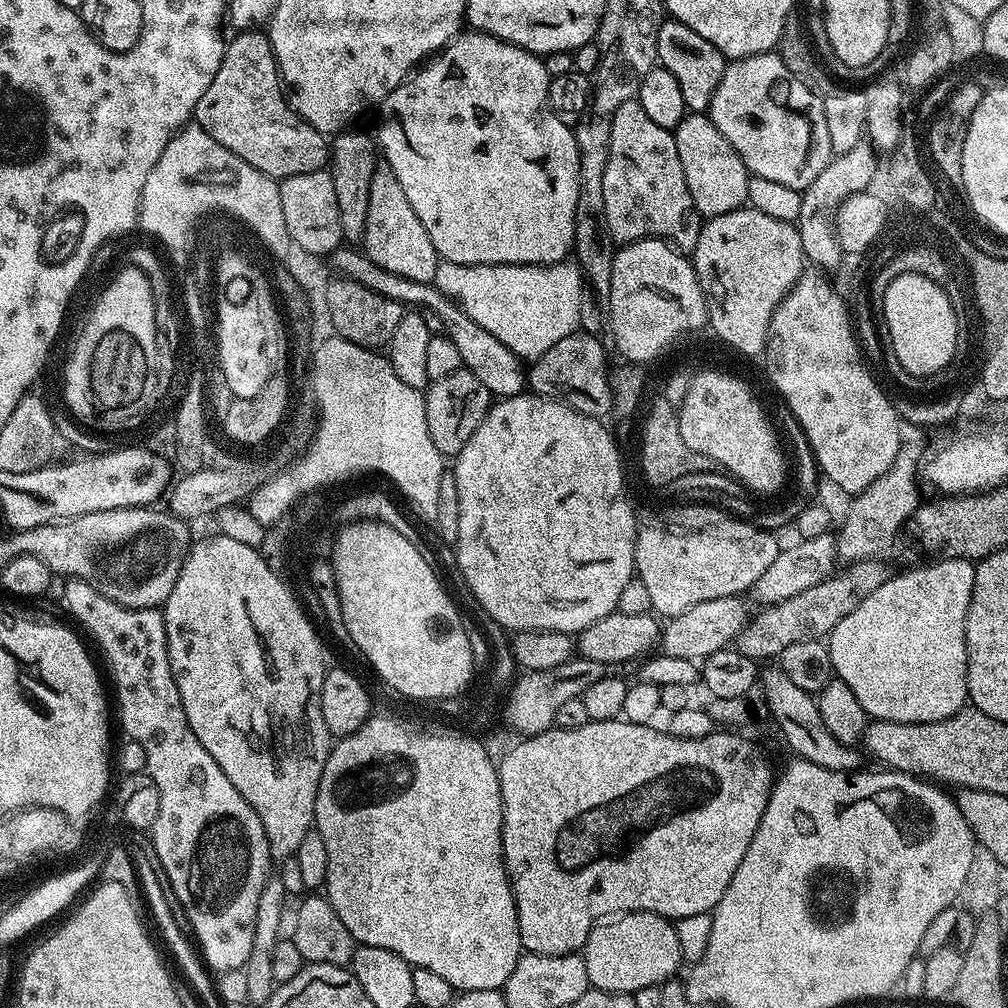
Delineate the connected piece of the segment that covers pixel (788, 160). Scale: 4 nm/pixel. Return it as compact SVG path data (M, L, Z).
M775 51L731 61L724 69L722 82L718 82L718 90L714 90L707 115L712 117L714 126L718 126L722 138L734 146L751 175L771 178L773 182L803 190L822 174L822 170L826 170L834 158L830 133L826 130L823 99L798 82Z

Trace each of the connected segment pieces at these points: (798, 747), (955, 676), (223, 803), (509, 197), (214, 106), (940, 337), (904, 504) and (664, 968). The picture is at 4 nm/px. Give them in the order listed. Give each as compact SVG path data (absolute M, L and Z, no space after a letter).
M768 666L759 673L758 688L764 691L764 700L768 703L768 712L772 715L774 723L780 727L788 748L793 757L814 762L814 766L826 766L826 770L839 772L854 772L861 767L859 747L843 744L822 722L822 710L818 710L816 696L801 688L788 677L778 666Z
M937 560L935 562L921 563L921 568L912 568L909 572L900 572L889 575L888 580L866 602L862 602L858 607L846 614L838 626L826 638L830 662L835 679L846 682L850 690L854 693L858 702L862 705L862 710L872 720L885 720L886 722L938 722L950 718L954 713L969 703L968 699L968 655L966 654L966 614L970 606L970 598L974 590L974 574L976 564L970 560Z
M74 579L67 581L62 604L100 643L108 659L108 668L112 671L112 680L116 683L116 704L120 707L123 735L146 750L146 771L154 778L154 786L158 786L160 791L158 818L150 829L151 844L163 875L168 875L166 884L171 895L176 895L177 902L184 907L184 916L192 927L191 935L198 945L199 955L216 974L243 968L254 942L258 894L262 894L262 886L270 879L268 867L273 867L274 861L258 814L254 814L246 798L234 790L234 782L222 774L222 766L210 758L208 751L198 742L194 730L190 730L190 722L186 722L186 710L182 710L182 698L170 670L163 611L160 608L127 608L94 590L94 586L85 580Z
M475 30L461 31L460 35L443 49L435 58L429 59L419 70L412 73L407 80L403 82L391 92L385 100L381 100L378 105L380 117L376 120L376 132L374 131L374 140L378 145L379 151L382 153L383 163L394 170L394 178L398 178L398 183L402 185L402 190L406 194L406 198L410 201L410 206L414 206L414 214L418 214L422 226L426 226L426 234L430 234L430 242L434 242L434 250L440 255L441 261L449 260L450 262L458 262L466 266L486 266L487 264L556 264L560 260L569 259L570 253L573 251L576 239L574 238L574 214L578 206L578 190L580 189L580 163L578 162L578 146L576 145L576 133L573 129L568 128L562 122L558 122L558 118L550 110L548 105L548 81L550 77L546 66L541 57L534 55L533 52L522 50L518 46L514 46L505 40L494 38L485 32L477 32Z
M244 30L227 41L222 66L206 94L198 98L194 120L218 146L226 146L230 154L277 182L294 174L321 171L330 160L325 133L310 126L292 107L282 87L272 43L260 30Z
M922 272L898 274L890 286L886 286L886 294L882 298L884 304L884 324L888 327L888 340L892 343L892 352L904 372L912 376L932 376L951 365L955 358L958 342L958 322L955 321L955 310L944 300L944 292L939 292L936 284L928 284Z
M901 447L900 453L894 458L892 469L886 474L882 474L882 478L878 478L862 492L855 493L852 505L848 508L848 517L844 520L840 532L836 536L836 554L841 561L851 562L854 560L870 560L873 558L883 557L884 551L891 546L896 540L896 535L907 525L908 519L915 514L917 508L922 503L920 497L920 488L916 485L916 476L918 480L918 461L921 459L920 452L916 448Z
M625 912L615 918L605 919L590 930L582 949L586 962L588 983L598 992L627 992L642 990L646 986L659 986L677 975L676 967L681 967L678 950L676 925L667 916L653 912Z

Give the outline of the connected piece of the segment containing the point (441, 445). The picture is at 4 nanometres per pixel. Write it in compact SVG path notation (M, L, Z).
M465 367L454 370L447 378L438 378L429 383L424 392L424 405L426 406L426 430L430 430L430 439L433 440L435 448L445 458L454 458L470 442L470 434L478 430L482 418L486 418L489 408L492 407L494 398L470 374Z

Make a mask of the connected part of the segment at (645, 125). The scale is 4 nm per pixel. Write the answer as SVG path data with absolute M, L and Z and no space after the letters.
M639 99L622 102L612 115L602 191L606 201L606 226L617 245L659 238L685 254L698 246L702 217L686 190L676 137L648 117Z

